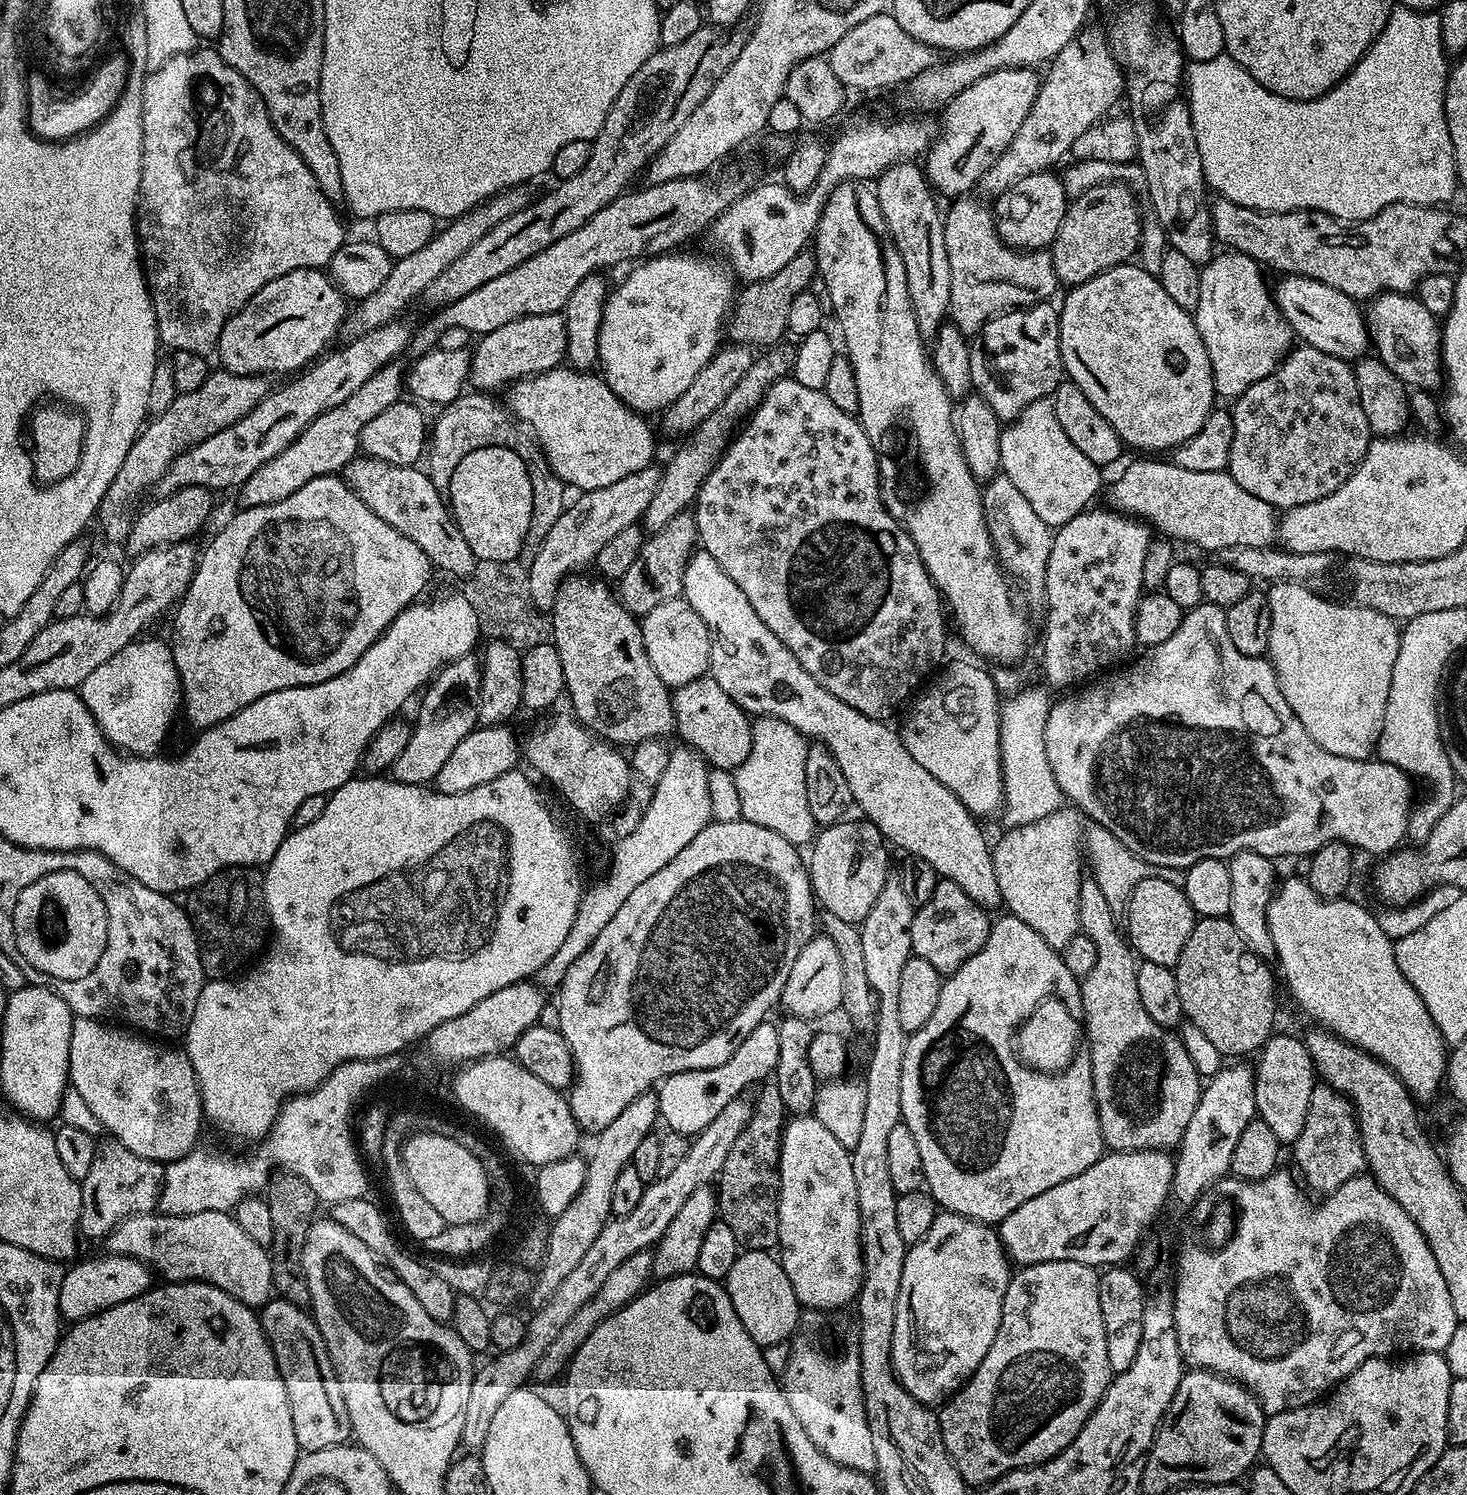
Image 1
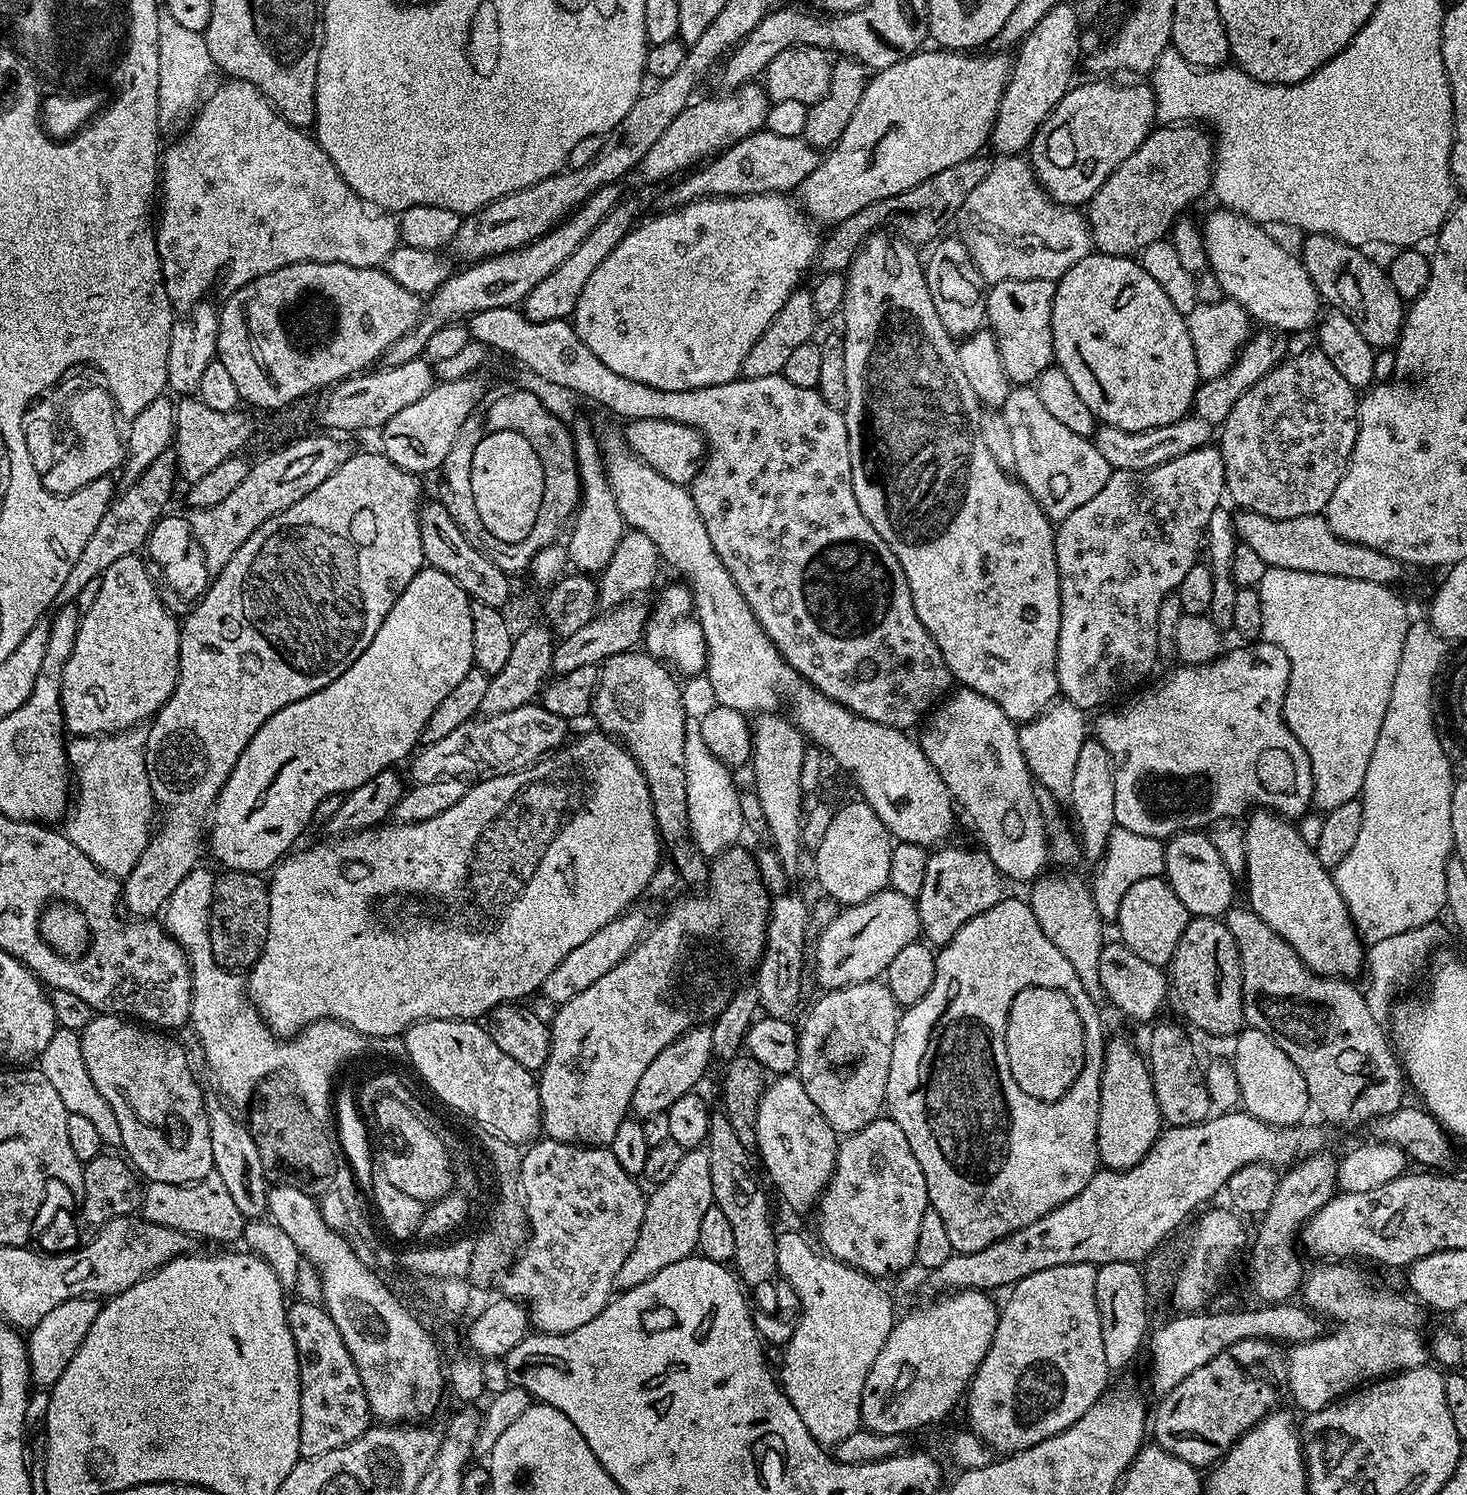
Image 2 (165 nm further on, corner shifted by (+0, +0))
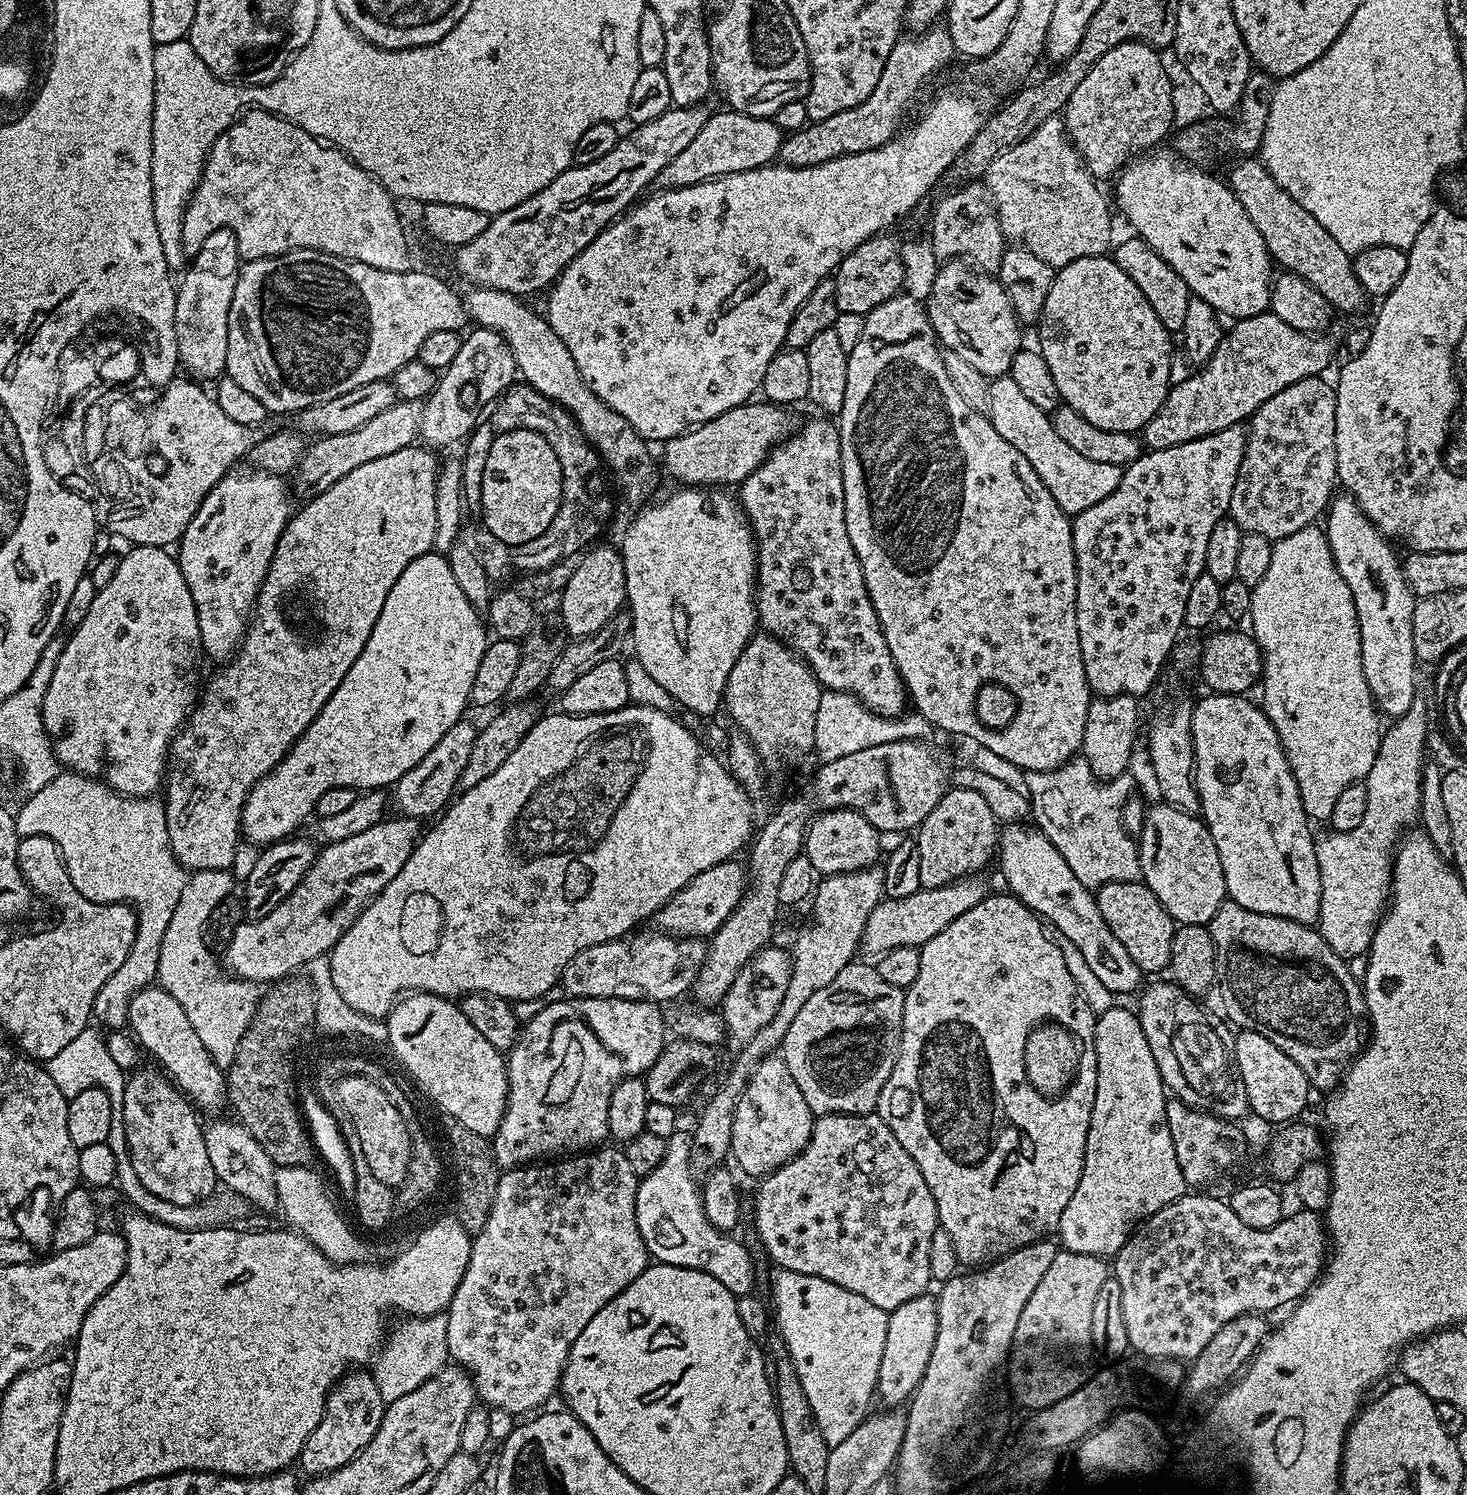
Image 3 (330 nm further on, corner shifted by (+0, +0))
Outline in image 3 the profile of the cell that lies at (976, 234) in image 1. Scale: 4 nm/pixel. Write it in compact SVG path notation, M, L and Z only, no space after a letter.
M1052 116L1042 122L1042 126L1038 126L1030 138L1018 141L1014 147L1006 150L1006 154L994 158L994 162L990 162L984 171L982 183L996 211L1005 241L1028 248L1054 270L1065 268L1078 258L1103 256L1113 243L1112 216L1108 213L1108 204L1096 185L1099 183L1089 175L1080 153L1068 139L1060 116Z

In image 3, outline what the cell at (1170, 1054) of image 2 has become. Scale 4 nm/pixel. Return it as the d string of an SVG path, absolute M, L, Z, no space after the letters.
M1175 1098L1166 1106L1166 1122L1174 1138L1174 1154L1178 1154L1178 1166L1184 1175L1185 1185L1212 1184L1219 1176L1236 1168L1248 1152L1244 1132L1236 1122L1221 1120L1211 1111L1191 1108Z

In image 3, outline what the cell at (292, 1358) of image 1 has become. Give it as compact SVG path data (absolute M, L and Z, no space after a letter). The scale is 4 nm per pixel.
M345 1371L328 1392L322 1422L318 1422L318 1426L314 1426L314 1434L306 1438L300 1451L298 1468L309 1472L307 1474L309 1477L315 1478L346 1466L346 1462L353 1460L368 1445L370 1438L378 1434L378 1426L384 1417L385 1407L371 1371Z

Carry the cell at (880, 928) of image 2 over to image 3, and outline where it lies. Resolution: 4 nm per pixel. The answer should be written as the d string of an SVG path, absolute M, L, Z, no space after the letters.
M979 875L966 876L963 880L955 880L953 884L921 890L906 898L881 900L866 918L864 933L860 938L863 951L879 954L894 950L898 946L920 948L930 942L930 938L934 938L934 934L942 934L942 930L946 930L946 926L950 926L954 918L962 918L966 910L974 910L974 906L978 906L978 902L982 902L989 895L990 888L980 879Z

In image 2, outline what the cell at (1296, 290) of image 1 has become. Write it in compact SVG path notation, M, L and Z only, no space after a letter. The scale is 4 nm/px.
M1231 210L1215 211L1202 220L1202 231L1208 255L1208 265L1214 270L1214 278L1218 278L1225 297L1238 302L1238 306L1246 309L1253 321L1259 322L1261 320L1264 323L1261 325L1267 326L1269 329L1284 333L1304 332L1309 327L1309 331L1321 315L1322 301L1310 274L1306 274L1303 259L1297 253L1295 256L1294 253L1287 252L1268 233L1267 227L1255 224L1253 220L1247 220L1245 216L1238 216Z

